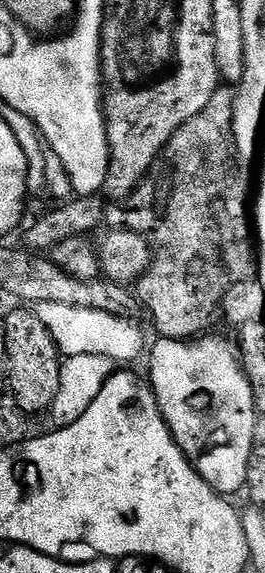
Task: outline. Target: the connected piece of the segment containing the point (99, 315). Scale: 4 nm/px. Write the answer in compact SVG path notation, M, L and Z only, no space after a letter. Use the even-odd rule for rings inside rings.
M39 301L34 306L35 317L49 331L60 354L64 358L73 355L105 355L111 361L135 361L144 356L143 333L134 325L134 320L109 315L103 309L86 309L85 307L69 307L65 303L49 303Z

